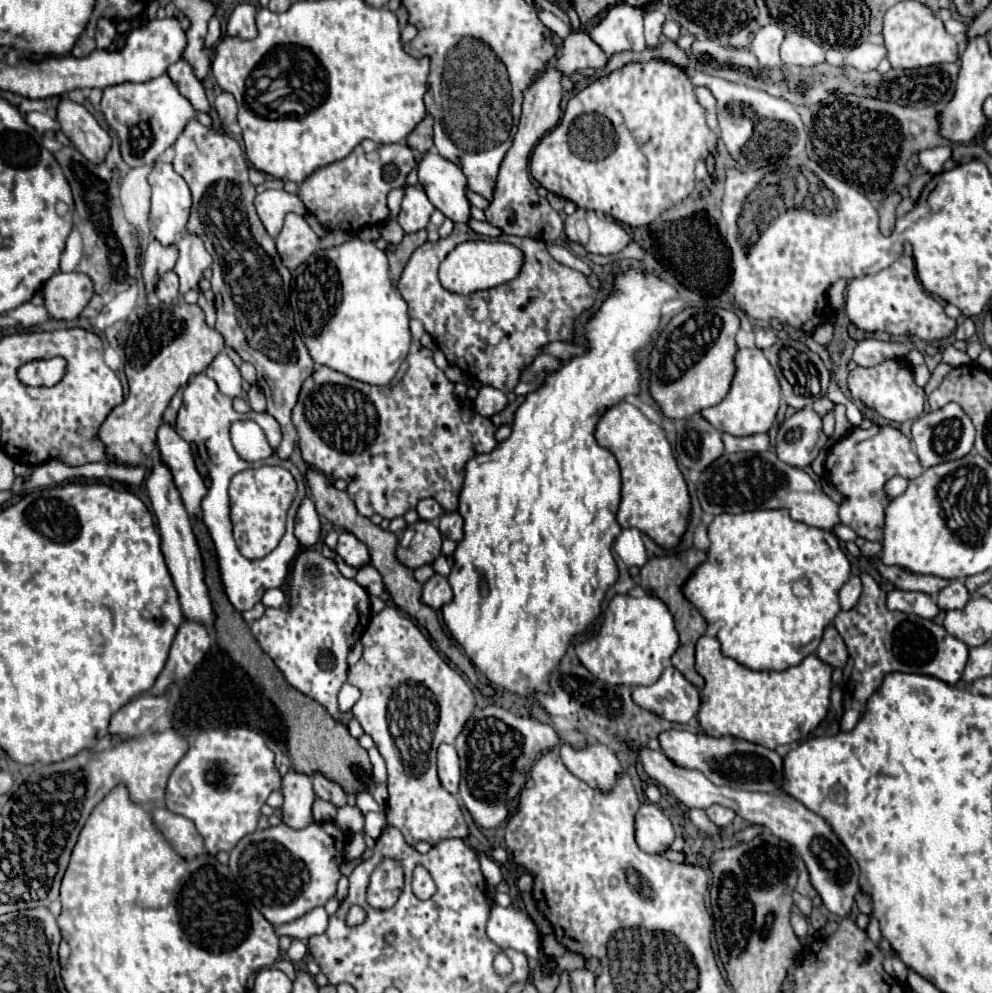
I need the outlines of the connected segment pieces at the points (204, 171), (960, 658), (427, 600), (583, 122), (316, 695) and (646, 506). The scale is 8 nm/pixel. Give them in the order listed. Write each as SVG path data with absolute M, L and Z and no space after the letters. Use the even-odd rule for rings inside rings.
M189 121L173 147L173 167L187 181L193 195L187 231L199 235L213 257L211 289L217 309L215 329L225 337L227 347L257 369L257 385L267 397L267 413L277 419L283 431L277 455L279 459L289 459L297 443L291 411L303 381L315 371L313 359L293 323L289 303L291 273L281 263L275 239L259 223L253 207L255 187L249 181L249 167L241 145L225 133L213 133L199 121Z
M863 573L863 595L851 611L841 611L835 617L835 629L845 639L845 645L849 649L849 655L853 657L853 673L849 683L845 685L843 693L843 717L841 717L841 729L851 731L859 717L861 709L865 709L867 699L871 693L881 685L883 677L891 671L909 671L909 673L921 673L921 675L933 675L949 685L955 685L963 677L963 669L969 657L969 647L955 639L953 635L947 635L947 631L933 623L931 619L923 619L917 615L907 615L901 611L889 611L885 607L885 593L877 585L877 581Z
M433 575L429 581L423 583L423 591L421 591L421 601L425 605L429 605L431 609L441 609L445 603L449 603L453 599L453 591L447 583L447 579L443 575Z
M657 59L625 65L623 69L595 81L569 100L559 125L551 133L547 133L535 147L531 157L531 175L535 177L535 181L539 181L541 187L573 201L577 207L609 215L629 227L648 227L665 211L673 212L675 205L691 196L696 185L696 163L699 160L705 161L709 155L718 154L719 137L709 129L705 115L707 111L697 101L693 85L682 68Z
M315 549L301 551L289 583L291 611L267 609L261 619L253 621L251 631L261 649L275 661L295 689L321 703L333 719L343 721L337 693L347 681L347 653L353 647L351 641L359 639L359 625L363 625L361 615L371 615L369 595L353 579L345 579L333 559L323 557ZM311 567L319 567L319 575L311 575Z
M619 401L601 415L595 427L595 441L609 449L621 467L623 491L617 511L619 525L635 527L647 533L657 545L665 549L675 547L687 527L689 491L665 431L649 421L635 405Z

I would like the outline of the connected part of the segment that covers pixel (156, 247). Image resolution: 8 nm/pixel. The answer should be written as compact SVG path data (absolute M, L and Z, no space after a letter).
M153 239L145 251L145 259L143 259L143 279L147 285L147 291L155 289L155 283L159 279L159 275L163 275L165 271L171 271L175 267L177 261L177 247L175 243L163 247L157 239Z

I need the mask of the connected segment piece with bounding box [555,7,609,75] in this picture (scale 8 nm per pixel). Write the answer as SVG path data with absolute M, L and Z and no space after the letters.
M573 7L567 9L569 15L569 37L563 41L563 51L555 61L557 69L565 75L575 73L577 69L603 69L609 61L609 55L591 39L587 31L581 29L581 21Z

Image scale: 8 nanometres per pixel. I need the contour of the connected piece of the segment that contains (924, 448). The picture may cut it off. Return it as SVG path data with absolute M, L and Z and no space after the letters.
M947 403L945 407L937 409L937 411L925 413L923 417L919 417L913 423L911 431L913 431L913 443L915 443L917 457L919 457L921 465L925 465L925 467L933 467L933 465L945 463L945 461L953 461L953 459L961 459L973 449L975 427L969 419L969 415L957 403Z

